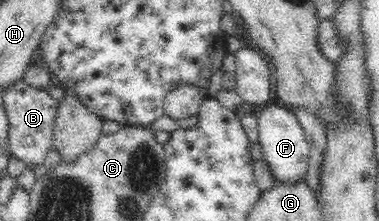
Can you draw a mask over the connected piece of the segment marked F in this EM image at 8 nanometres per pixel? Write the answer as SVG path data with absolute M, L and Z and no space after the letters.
M283 104L266 105L257 112L258 142L262 148L262 158L269 165L275 183L304 180L309 168L310 146L296 114Z

